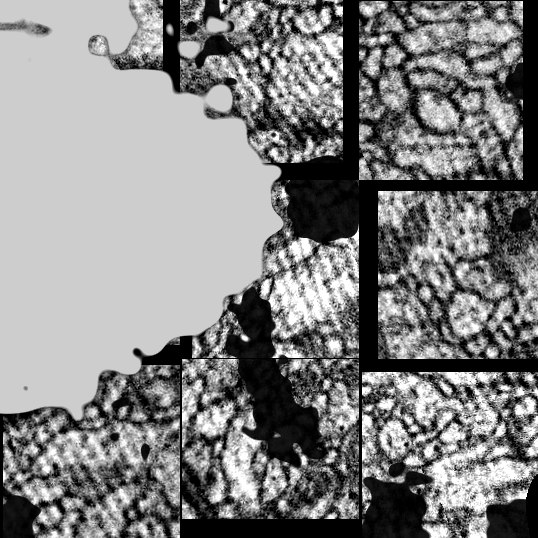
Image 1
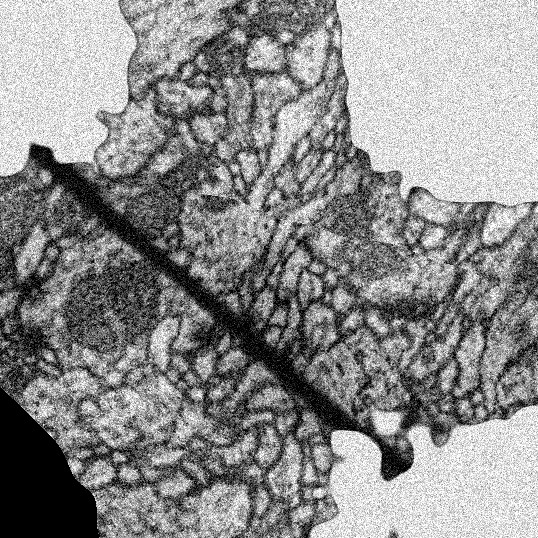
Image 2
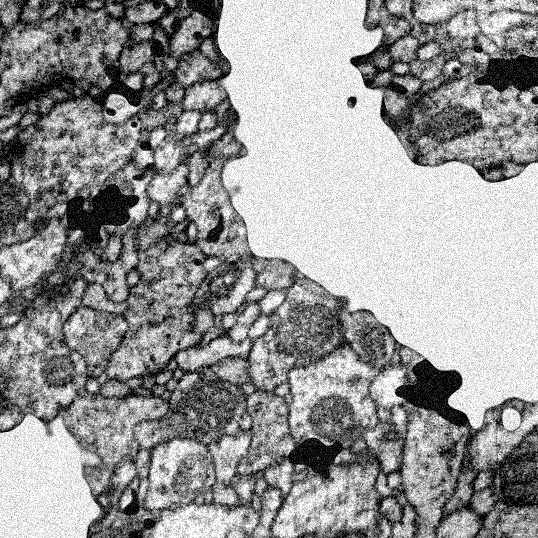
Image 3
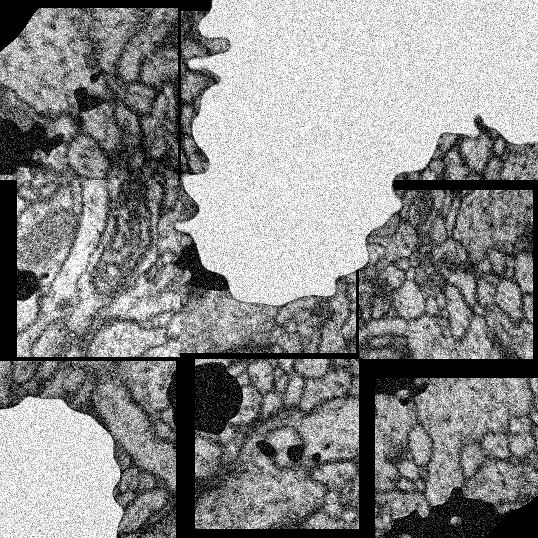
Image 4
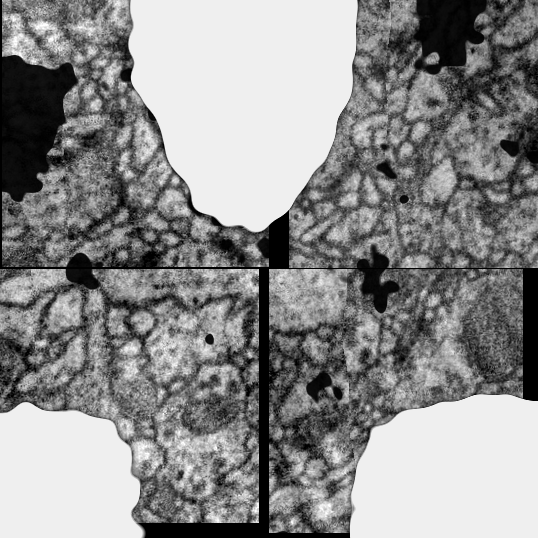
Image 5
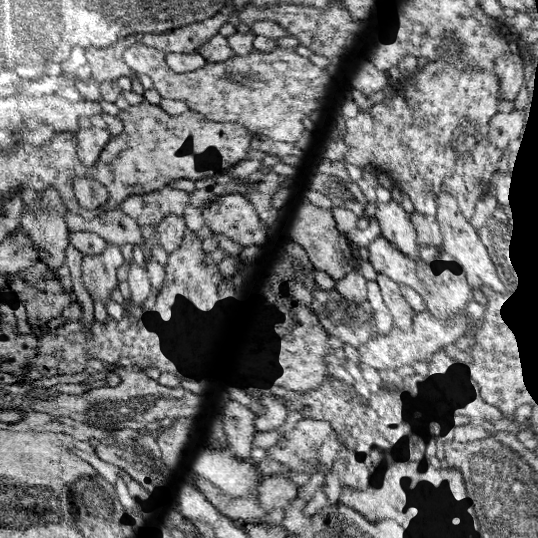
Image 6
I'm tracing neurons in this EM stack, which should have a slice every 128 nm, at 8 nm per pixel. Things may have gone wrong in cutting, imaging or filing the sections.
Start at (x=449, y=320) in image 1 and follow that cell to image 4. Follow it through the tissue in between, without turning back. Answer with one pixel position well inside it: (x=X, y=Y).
(x=525, y=271)

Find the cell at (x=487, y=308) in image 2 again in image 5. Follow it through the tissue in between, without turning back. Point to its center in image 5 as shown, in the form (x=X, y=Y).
(x=472, y=54)

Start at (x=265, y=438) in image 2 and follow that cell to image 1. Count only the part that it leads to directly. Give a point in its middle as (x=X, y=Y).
(x=394, y=441)

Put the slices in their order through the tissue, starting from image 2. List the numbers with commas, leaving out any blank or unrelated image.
2, 5, 3, 4, 6, 1

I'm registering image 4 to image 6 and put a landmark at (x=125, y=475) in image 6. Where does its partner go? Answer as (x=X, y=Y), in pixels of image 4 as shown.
(x=105, y=229)

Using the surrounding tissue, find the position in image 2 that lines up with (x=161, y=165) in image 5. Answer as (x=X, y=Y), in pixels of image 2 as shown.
(x=290, y=432)

